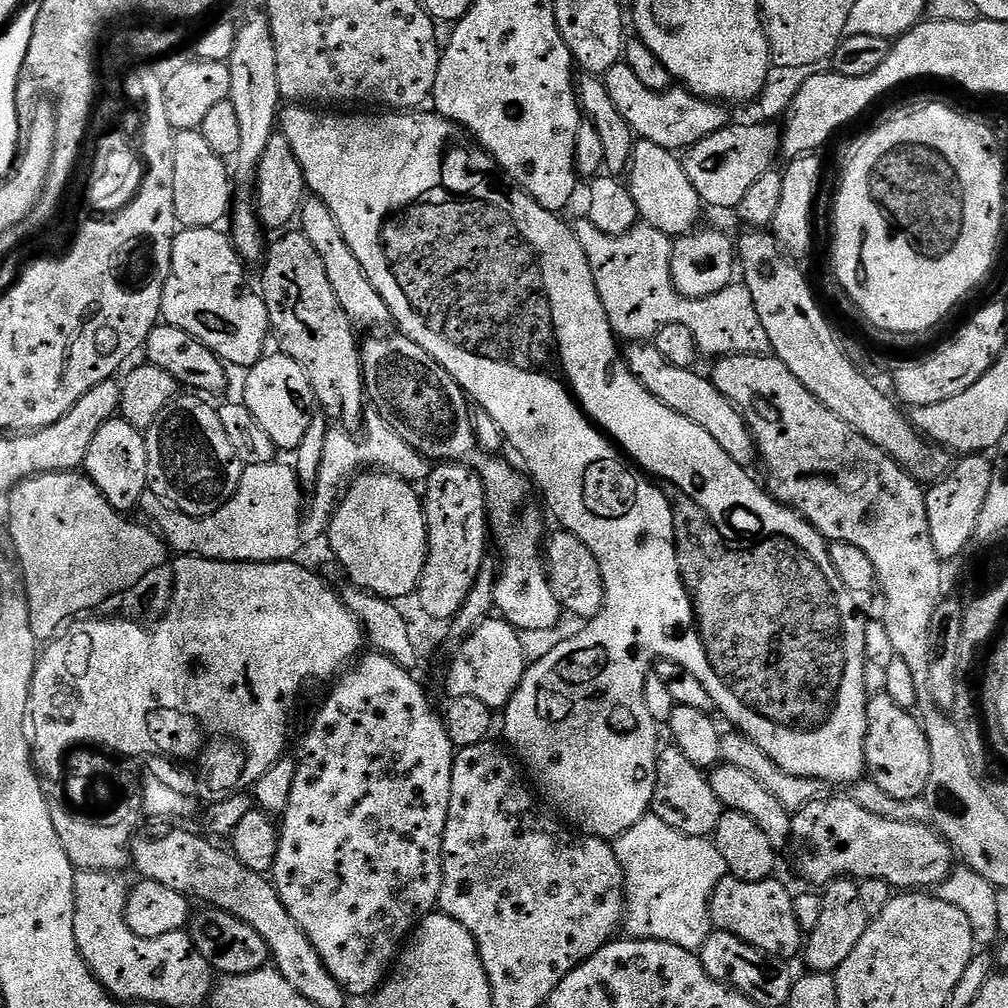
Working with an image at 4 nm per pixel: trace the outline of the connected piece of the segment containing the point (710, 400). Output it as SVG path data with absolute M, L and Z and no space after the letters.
M652 342L629 343L622 355L628 363L630 374L634 374L634 378L638 378L638 382L642 382L642 386L646 386L646 390L658 398L658 402L670 406L670 410L682 414L682 418L690 418L690 422L702 426L702 430L706 430L706 434L710 434L710 438L714 438L714 442L718 442L718 446L722 446L722 450L726 450L734 462L748 466L752 459L757 459L756 441L752 439L747 422L730 398L726 398L726 394L722 394L722 390L718 390L707 375L699 376L698 371L691 368L670 366L670 362L658 354Z

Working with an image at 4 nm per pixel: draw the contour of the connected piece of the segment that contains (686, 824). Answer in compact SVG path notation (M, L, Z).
M667 747L662 749L660 757L655 757L654 760L656 781L651 815L662 818L666 826L687 836L711 837L726 809L720 803L718 794L714 794L714 786L710 786L705 769L694 766L694 762L690 762L690 758L686 758L680 748Z

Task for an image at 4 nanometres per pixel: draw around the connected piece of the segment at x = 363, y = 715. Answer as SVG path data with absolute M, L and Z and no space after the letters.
M375 650L369 653L369 656L361 655L331 685L333 686L332 693L325 698L324 705L317 710L316 717L313 718L312 725L309 726L308 733L305 734L304 741L300 744L293 790L290 792L289 804L278 824L280 834L278 854L274 858L274 866L270 873L270 879L276 886L278 898L282 898L282 906L286 906L286 910L290 910L290 918L294 918L298 926L302 926L302 934L310 938L326 970L330 970L338 986L344 989L349 997L364 996L363 998L371 997L384 983L397 959L398 949L402 942L409 939L416 925L425 916L429 916L440 903L442 842L446 830L446 818L450 810L452 761L454 759L454 749L446 734L446 726L441 713L432 709L423 686L415 680L417 677L411 672L402 670L402 666L398 666L398 662L394 662L389 656L384 656Z

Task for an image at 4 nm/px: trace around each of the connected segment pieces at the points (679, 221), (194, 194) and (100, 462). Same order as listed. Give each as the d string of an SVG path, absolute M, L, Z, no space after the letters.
M637 139L632 151L632 163L626 173L626 183L634 198L634 206L638 206L641 221L654 230L675 238L685 236L701 223L702 201L698 190L694 190L694 182L686 178L683 159L670 149L649 140Z
M199 130L176 132L176 141L174 142L174 214L177 225L181 229L217 227L221 223L219 220L224 215L225 219L233 207L232 188L234 189L234 180L230 175L229 165L218 154L214 154L214 150L210 150L206 138L202 138Z
M123 418L107 420L90 442L90 451L86 453L82 471L90 477L94 486L98 486L102 498L106 498L116 512L128 514L131 508L139 509L142 494L149 491L148 441L145 433L130 426L130 422Z

